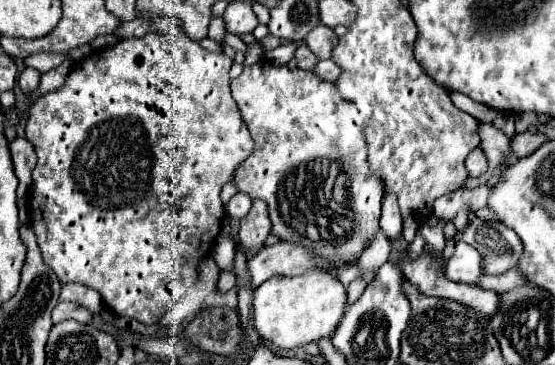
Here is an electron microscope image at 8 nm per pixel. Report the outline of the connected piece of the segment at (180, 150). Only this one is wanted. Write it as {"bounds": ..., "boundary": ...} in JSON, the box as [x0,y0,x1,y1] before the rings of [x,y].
{"bounds":[26,25,254,325],"boundary":[[[176,25],[168,33],[148,33],[136,39],[120,39],[112,47],[92,51],[72,67],[60,89],[50,91],[34,101],[26,125],[26,139],[34,145],[38,155],[30,187],[30,225],[38,235],[44,263],[52,267],[60,283],[80,283],[96,289],[104,307],[112,309],[114,315],[130,317],[148,325],[156,323],[166,311],[170,311],[174,303],[194,285],[198,277],[198,263],[210,255],[210,247],[214,245],[226,215],[226,209],[220,201],[220,191],[228,181],[232,181],[234,169],[252,153],[254,147],[248,127],[244,125],[240,111],[230,95],[230,67],[232,59],[228,59],[222,51],[204,49],[198,41],[190,39],[182,27]]]}

